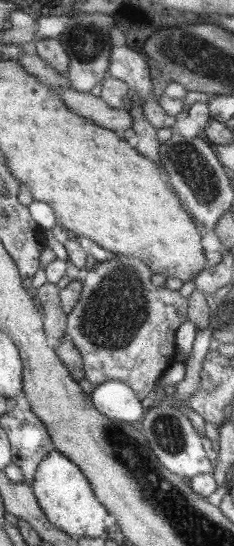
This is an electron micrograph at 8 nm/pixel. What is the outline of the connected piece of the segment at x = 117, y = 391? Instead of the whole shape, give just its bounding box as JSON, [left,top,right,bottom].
[91,381,146,421]

